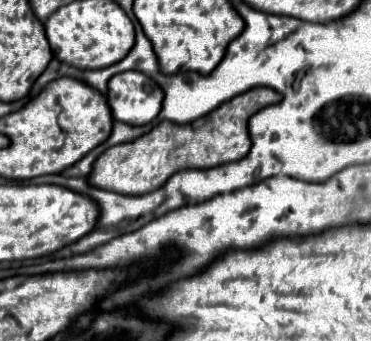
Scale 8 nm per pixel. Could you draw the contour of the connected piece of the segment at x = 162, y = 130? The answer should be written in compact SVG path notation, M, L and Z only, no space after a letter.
M256 87L222 103L218 109L214 109L212 113L194 123L176 125L170 121L160 121L146 135L130 143L106 149L94 161L88 183L92 187L122 195L142 195L160 189L174 173L182 169L208 169L218 167L222 163L240 161L248 155L252 145L248 137L248 119L262 107L274 105L278 101L282 101L282 95L278 91L268 87Z

